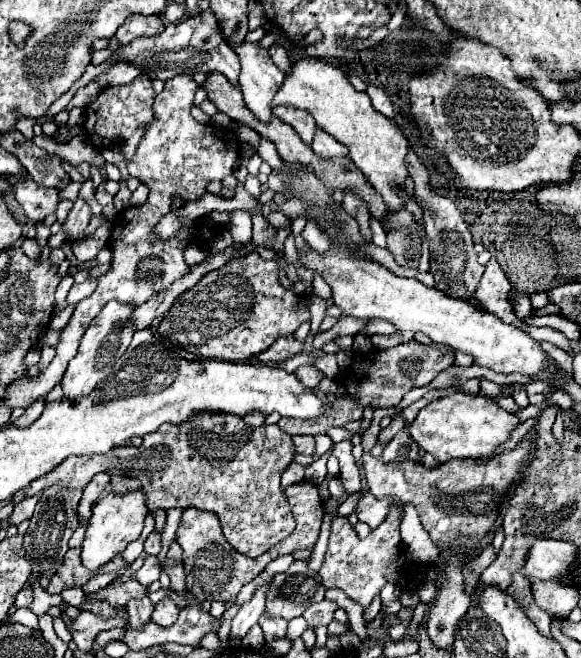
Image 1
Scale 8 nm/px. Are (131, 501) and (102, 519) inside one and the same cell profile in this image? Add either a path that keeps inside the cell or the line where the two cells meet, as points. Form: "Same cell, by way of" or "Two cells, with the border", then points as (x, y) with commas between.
Same cell, by way of (114, 520), (101, 528), (99, 520)

